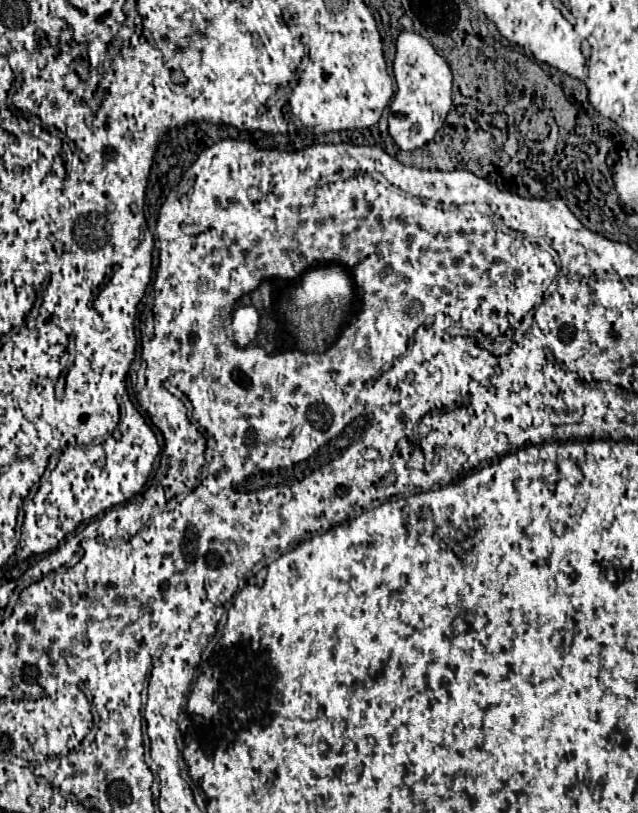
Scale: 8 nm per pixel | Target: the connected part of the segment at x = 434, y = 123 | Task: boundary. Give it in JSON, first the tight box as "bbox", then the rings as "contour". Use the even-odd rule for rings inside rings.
{"bbox":[389,32,453,150],"contour":[[[401,32],[393,62],[397,94],[389,106],[389,134],[401,150],[415,150],[433,140],[451,108],[453,74],[429,40],[415,32]]]}

